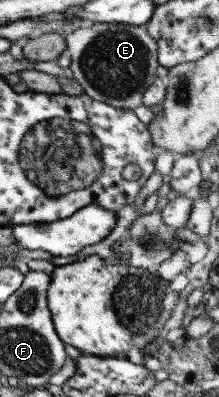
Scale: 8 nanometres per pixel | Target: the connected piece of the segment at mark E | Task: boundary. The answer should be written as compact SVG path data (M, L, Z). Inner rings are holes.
M96 22L66 35L65 49L70 53L72 79L82 87L82 93L112 107L132 110L142 105L144 90L157 77L158 47L143 26Z

